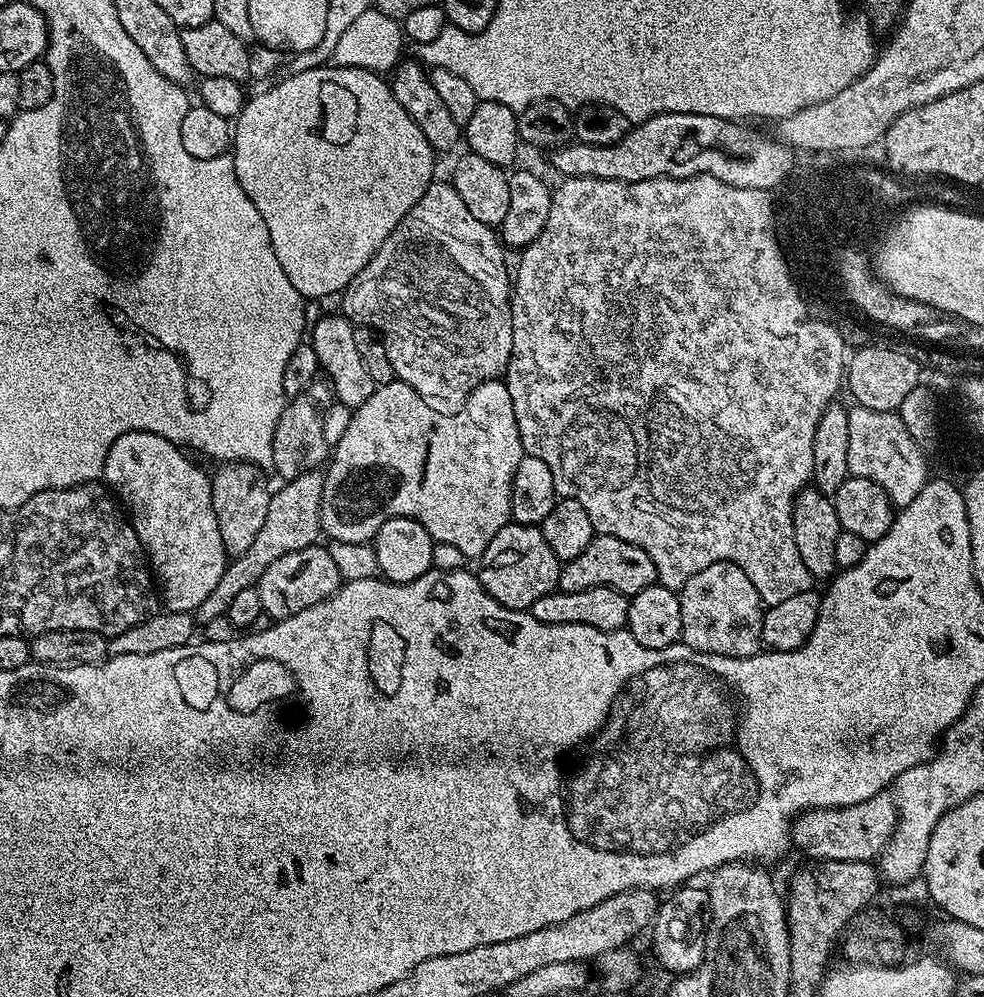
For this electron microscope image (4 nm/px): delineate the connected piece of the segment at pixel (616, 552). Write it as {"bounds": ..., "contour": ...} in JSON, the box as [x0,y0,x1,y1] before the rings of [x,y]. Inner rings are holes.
{"bounds":[558,535,656,598],"contour":[[[593,535],[590,546],[586,546],[578,558],[563,561],[558,588],[561,592],[613,588],[631,598],[655,583],[656,567],[654,562],[650,562],[650,554],[646,554],[646,550],[630,546],[630,542],[622,542],[622,538]]]}

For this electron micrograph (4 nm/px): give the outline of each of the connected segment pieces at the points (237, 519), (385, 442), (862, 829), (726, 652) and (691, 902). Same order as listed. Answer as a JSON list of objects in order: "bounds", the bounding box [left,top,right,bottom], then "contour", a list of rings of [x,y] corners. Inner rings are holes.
[{"bounds":[210,462,272,558],"contour":[[[224,462],[217,468],[220,469],[216,473],[213,471],[210,476],[214,518],[218,518],[218,534],[222,534],[225,557],[235,558],[246,554],[254,538],[258,538],[258,533],[262,531],[272,492],[264,481],[265,473],[255,464]]]},{"bounds":[320,379,526,558],"contour":[[[503,379],[487,380],[470,393],[463,401],[461,412],[456,412],[453,416],[443,416],[440,412],[435,412],[423,396],[419,396],[408,384],[403,384],[401,380],[392,380],[389,384],[381,384],[353,411],[350,418],[350,426],[346,426],[346,434],[342,434],[342,442],[338,442],[331,449],[330,459],[327,461],[326,469],[323,473],[324,489],[322,490],[322,506],[320,507],[320,531],[325,537],[329,536],[329,541],[345,544],[354,542],[355,544],[366,544],[375,541],[378,530],[390,518],[405,516],[411,520],[419,522],[432,536],[435,542],[450,542],[450,546],[455,546],[457,550],[462,550],[465,558],[479,558],[490,546],[494,534],[502,530],[512,520],[510,510],[510,494],[512,493],[512,483],[514,482],[514,470],[518,470],[518,462],[526,454],[522,446],[522,438],[518,434],[518,422],[514,418],[514,402],[510,402],[510,390]]]},{"bounds":[792,791,896,861],"contour":[[[887,791],[874,794],[874,798],[866,798],[857,804],[845,808],[810,808],[801,812],[792,821],[792,842],[795,851],[805,852],[812,860],[851,860],[875,861],[888,844],[888,839],[896,829],[896,804]]]},{"bounds":[679,560,765,656],"contour":[[[723,560],[698,570],[694,578],[679,589],[682,606],[682,630],[680,640],[699,652],[722,654],[723,656],[752,656],[761,651],[762,618],[765,603],[760,599],[754,582],[736,564]]]},{"bounds":[650,886,710,974],"contour":[[[680,886],[671,893],[668,901],[656,909],[656,918],[650,925],[652,952],[666,971],[683,974],[694,971],[702,962],[706,934],[708,933],[708,907],[710,898],[707,887]]]}]

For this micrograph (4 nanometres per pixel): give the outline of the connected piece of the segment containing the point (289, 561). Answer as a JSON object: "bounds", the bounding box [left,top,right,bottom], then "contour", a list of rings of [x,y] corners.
{"bounds":[256,543,342,621],"contour":[[[319,543],[306,546],[306,550],[294,550],[290,554],[282,554],[273,564],[266,566],[266,574],[262,574],[260,583],[256,585],[256,593],[262,598],[264,612],[272,616],[273,621],[285,620],[294,614],[302,614],[310,606],[318,606],[326,598],[333,596],[340,589],[342,583],[340,571],[334,562],[331,551],[327,547],[320,548]]]}

